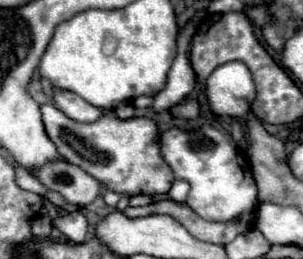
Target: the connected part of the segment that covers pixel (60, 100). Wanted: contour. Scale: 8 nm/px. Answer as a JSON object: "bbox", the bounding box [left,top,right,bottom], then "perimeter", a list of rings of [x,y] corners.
{"bbox":[53,90,103,122],"perimeter":[[[53,90],[53,104],[65,112],[69,118],[77,122],[95,122],[103,116],[103,110],[89,104],[87,100],[81,100],[81,96],[65,90]]]}

